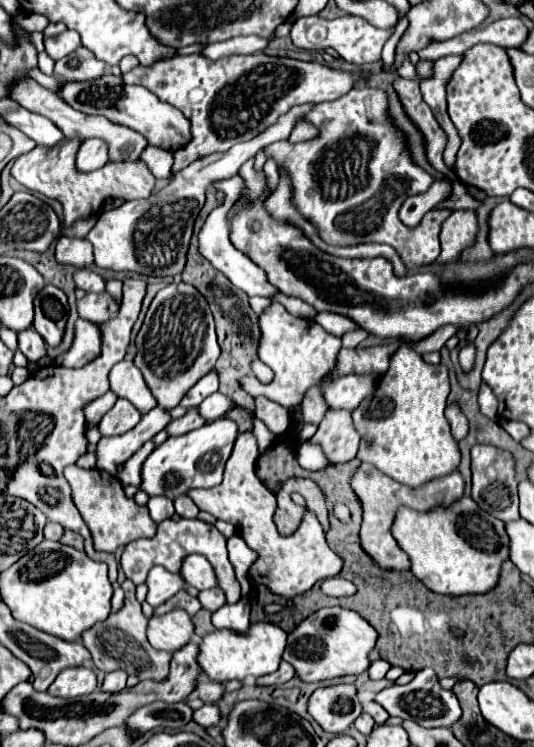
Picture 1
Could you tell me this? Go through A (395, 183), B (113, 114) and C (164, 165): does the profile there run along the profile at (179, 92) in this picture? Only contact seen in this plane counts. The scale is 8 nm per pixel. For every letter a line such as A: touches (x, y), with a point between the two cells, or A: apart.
A: touches (335, 99)
B: touches (165, 102)
C: touches (172, 163)

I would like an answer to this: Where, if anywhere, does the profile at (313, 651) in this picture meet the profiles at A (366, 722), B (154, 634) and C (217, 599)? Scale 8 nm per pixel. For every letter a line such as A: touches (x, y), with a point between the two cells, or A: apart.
A: apart
B: apart
C: apart

